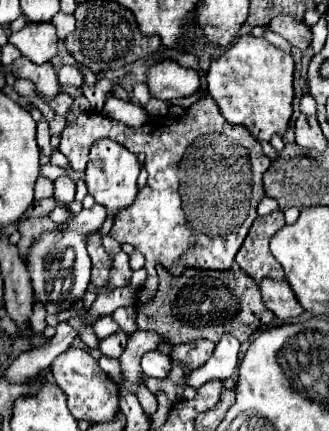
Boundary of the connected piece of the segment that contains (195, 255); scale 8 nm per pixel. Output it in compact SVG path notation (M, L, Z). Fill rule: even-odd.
M210 96L198 100L188 114L178 120L178 124L144 124L140 128L128 128L126 124L112 120L112 132L110 132L110 118L102 116L98 112L84 112L80 114L76 126L66 126L62 132L62 140L58 150L68 158L72 170L84 172L88 162L88 150L90 146L100 138L110 138L126 146L130 152L146 154L144 168L148 170L148 184L138 192L136 204L128 208L128 212L120 212L116 216L114 226L110 234L118 242L128 242L136 250L140 250L146 258L146 282L138 290L138 304L148 304L152 296L156 294L158 276L154 270L154 264L160 262L172 276L180 276L184 268L204 268L204 270L228 270L234 264L234 256L238 248L242 246L256 214L256 206L264 196L262 188L262 174L270 168L270 158L262 152L262 146L256 138L250 136L250 132L242 126L232 126L224 120L220 110L216 108L216 102L212 102ZM186 256L186 264L178 262Z

